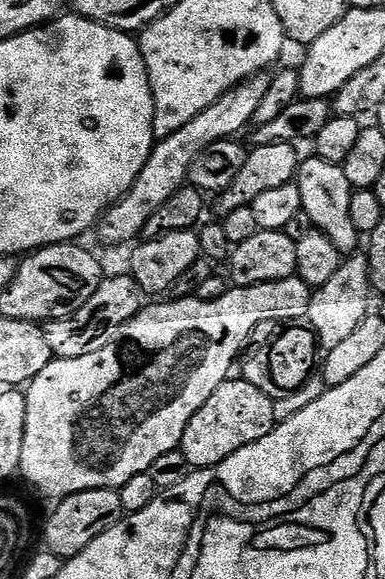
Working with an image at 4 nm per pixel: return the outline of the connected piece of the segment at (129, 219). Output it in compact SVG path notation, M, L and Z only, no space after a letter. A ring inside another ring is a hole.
M265 72L256 73L249 81L241 81L239 85L220 95L220 99L212 103L212 107L200 111L200 115L184 123L180 131L161 138L150 152L148 163L144 163L144 167L138 170L136 183L132 183L130 190L98 218L96 234L98 233L99 239L110 245L122 245L130 240L133 242L141 234L144 223L148 223L148 219L152 219L152 215L156 215L156 211L164 207L164 203L177 189L187 184L194 157L212 143L233 138L246 124L249 126L253 122L256 107L260 107L260 99L264 99L264 91L268 91L269 86L270 77Z

